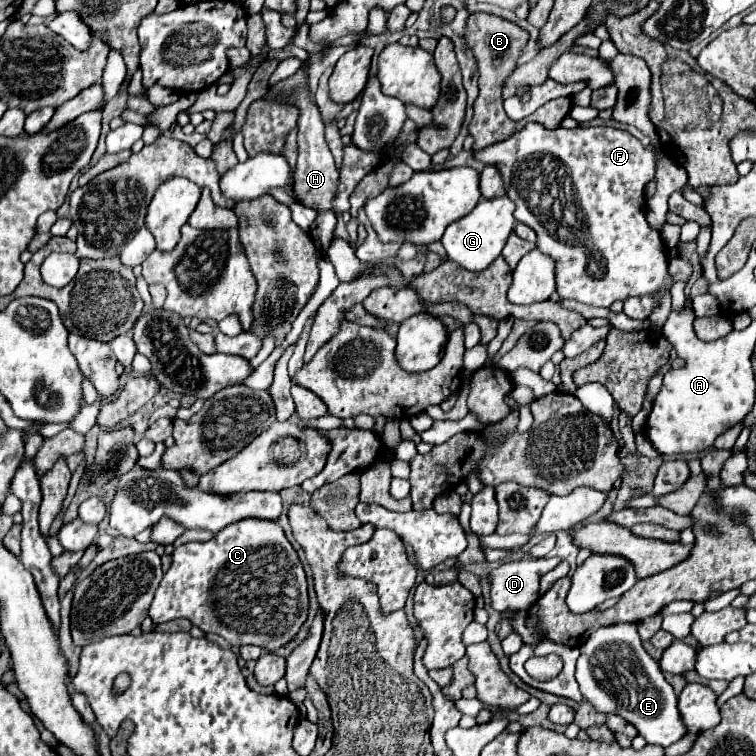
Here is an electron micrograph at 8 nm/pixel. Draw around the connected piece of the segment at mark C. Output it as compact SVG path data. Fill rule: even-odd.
M244 519L244 523L226 527L206 543L186 543L176 547L172 553L172 567L164 573L164 579L154 593L148 617L154 625L184 617L194 627L200 627L204 633L216 633L234 647L258 645L266 651L276 651L298 635L308 617L306 573L298 553L278 523L266 523L264 519Z

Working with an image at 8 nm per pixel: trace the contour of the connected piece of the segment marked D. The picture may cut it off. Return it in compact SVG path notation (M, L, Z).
M522 559L504 563L490 573L492 609L528 609L538 599L540 577L552 571L562 559Z

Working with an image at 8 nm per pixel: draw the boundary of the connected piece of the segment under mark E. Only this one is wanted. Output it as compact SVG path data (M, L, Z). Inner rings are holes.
M632 623L600 627L590 635L590 639L580 647L576 681L584 699L600 713L616 713L624 717L652 745L668 747L686 735L678 711L678 697L670 683L666 683L660 665L642 647L636 625Z

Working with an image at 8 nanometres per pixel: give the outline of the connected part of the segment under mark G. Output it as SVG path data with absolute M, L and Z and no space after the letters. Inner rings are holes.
M506 195L494 199L480 199L480 203L474 207L472 213L446 227L440 241L448 253L448 259L468 271L484 271L502 253L506 239L516 227L516 219L512 213L514 203Z

